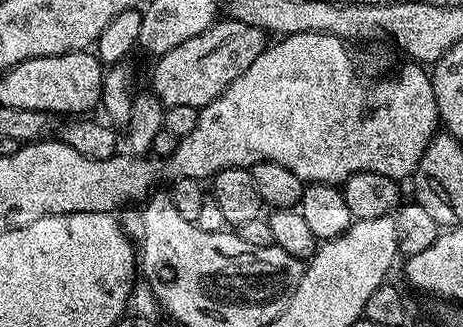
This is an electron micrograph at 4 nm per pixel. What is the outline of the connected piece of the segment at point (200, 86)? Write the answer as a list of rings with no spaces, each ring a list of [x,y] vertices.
[[[230,17],[220,18],[211,27],[195,37],[182,41],[175,49],[154,60],[155,72],[151,75],[150,90],[163,103],[164,108],[173,105],[193,105],[201,108],[223,94],[269,45],[268,32],[260,27],[245,25]]]

